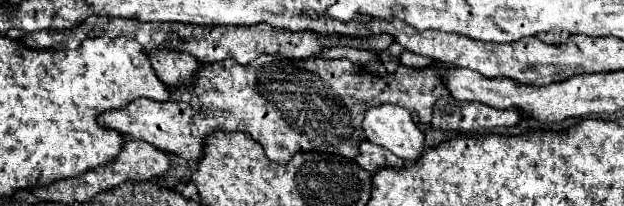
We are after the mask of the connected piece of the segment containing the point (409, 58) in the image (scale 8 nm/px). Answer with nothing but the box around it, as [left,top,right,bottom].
[400,51,434,67]

